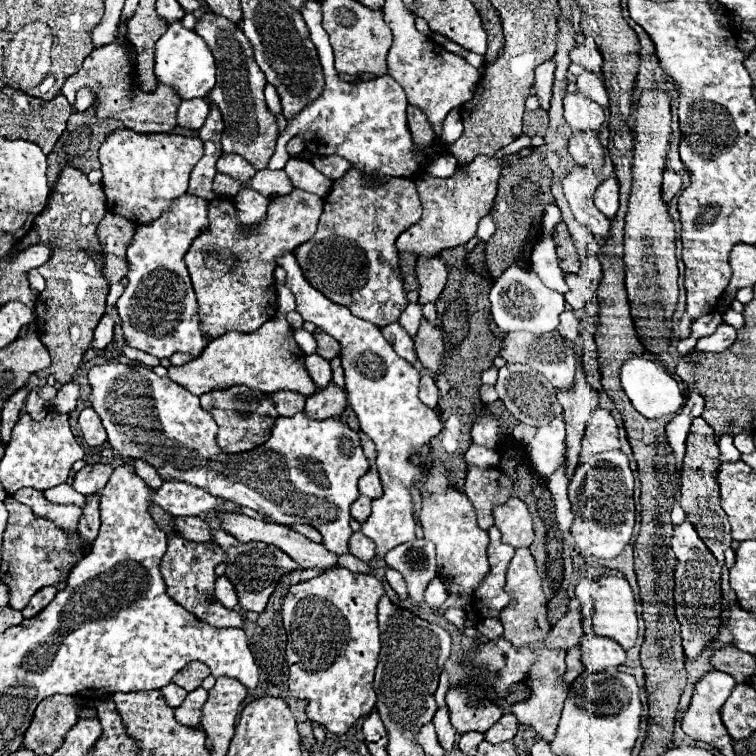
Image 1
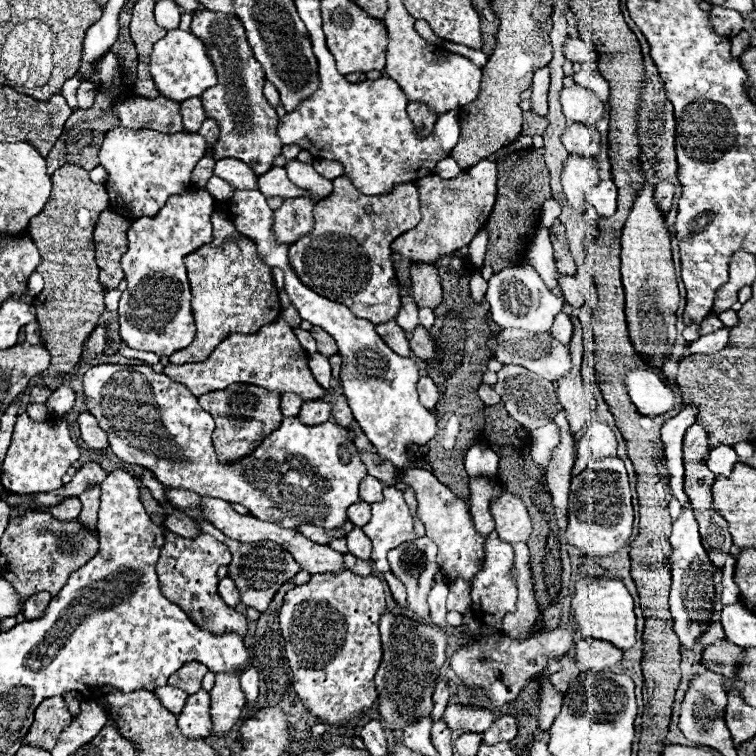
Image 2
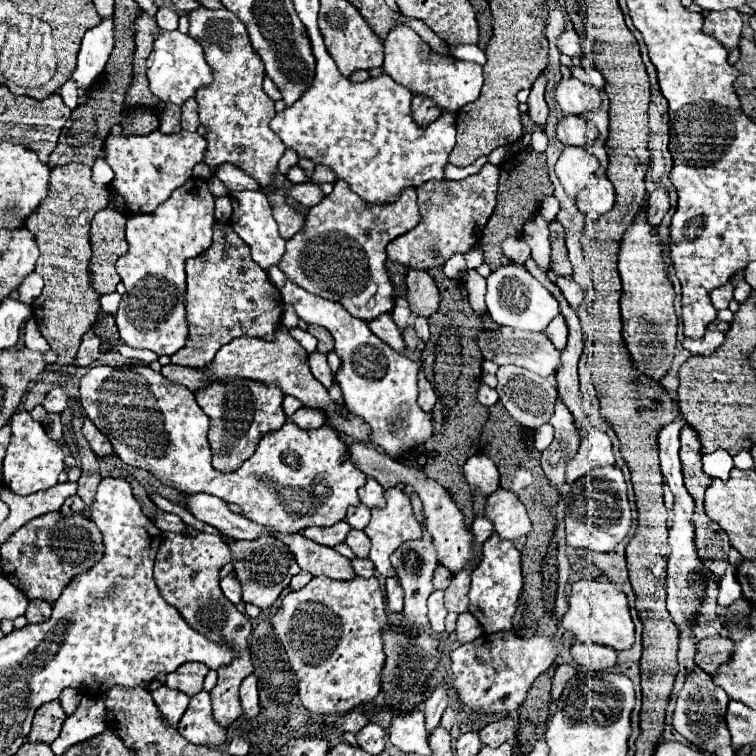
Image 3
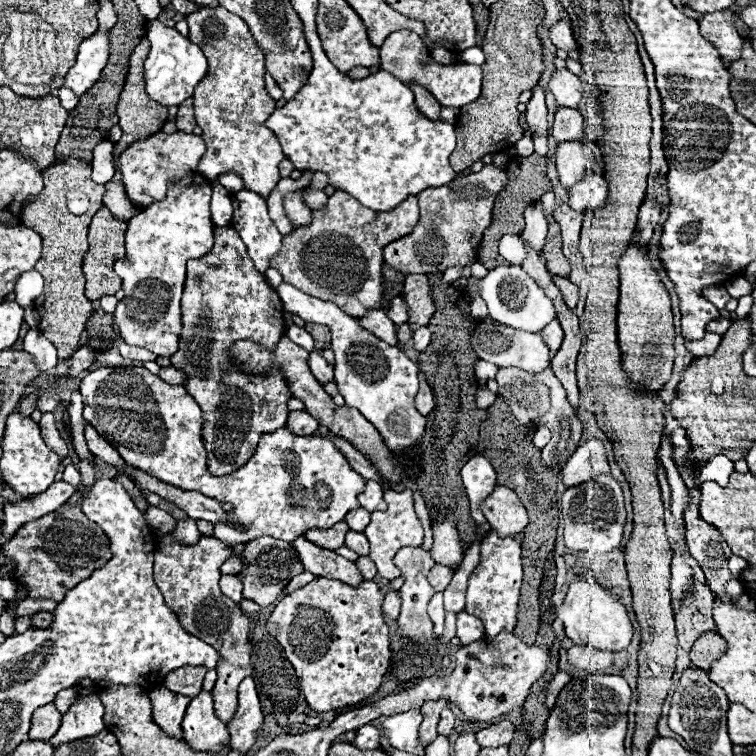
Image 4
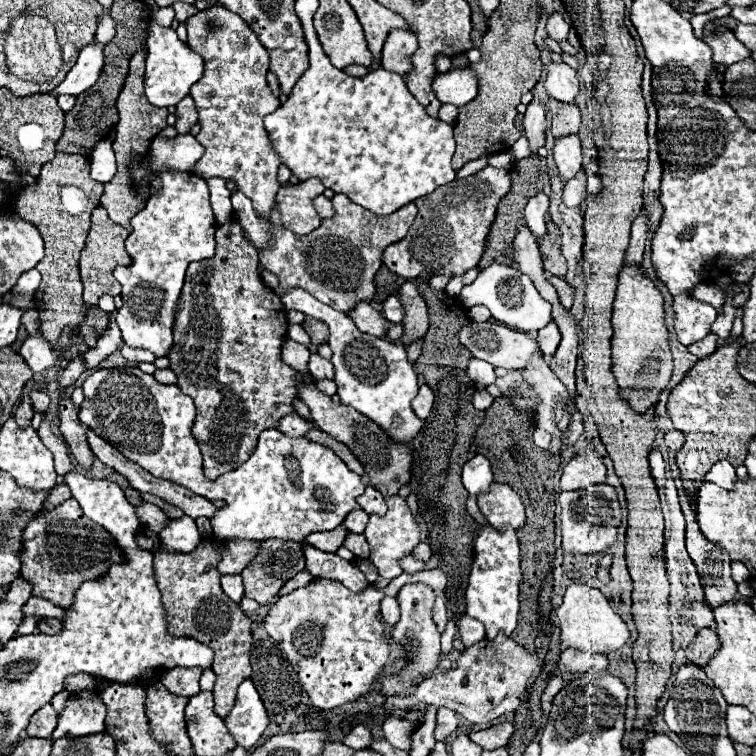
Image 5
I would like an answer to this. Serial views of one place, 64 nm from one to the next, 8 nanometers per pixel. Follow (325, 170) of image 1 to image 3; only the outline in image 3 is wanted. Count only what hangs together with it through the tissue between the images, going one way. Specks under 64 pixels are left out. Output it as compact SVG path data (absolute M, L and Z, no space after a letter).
M316 166L314 168L314 180L316 182L334 182L336 174L334 174L334 170L330 170L326 166Z

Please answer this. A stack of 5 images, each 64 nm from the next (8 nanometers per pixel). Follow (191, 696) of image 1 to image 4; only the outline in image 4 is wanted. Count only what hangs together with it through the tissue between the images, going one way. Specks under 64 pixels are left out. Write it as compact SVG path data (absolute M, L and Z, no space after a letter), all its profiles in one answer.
M202 690L190 700L182 720L182 734L192 748L202 752L218 754L224 746L230 744L226 724L220 722L214 714L210 692Z

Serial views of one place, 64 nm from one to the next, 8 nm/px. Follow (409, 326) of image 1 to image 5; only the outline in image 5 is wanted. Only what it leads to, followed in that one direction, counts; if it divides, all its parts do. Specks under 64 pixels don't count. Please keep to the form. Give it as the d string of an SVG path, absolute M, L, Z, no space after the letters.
M388 296L386 302L384 302L384 308L382 308L382 314L386 316L388 322L394 322L394 324L400 324L402 318L404 318L404 308L398 300L398 296Z

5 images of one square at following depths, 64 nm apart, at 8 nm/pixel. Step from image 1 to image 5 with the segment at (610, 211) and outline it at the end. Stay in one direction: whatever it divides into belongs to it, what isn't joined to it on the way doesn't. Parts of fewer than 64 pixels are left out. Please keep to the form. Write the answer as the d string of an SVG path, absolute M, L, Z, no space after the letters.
M580 172L576 178L572 178L572 180L566 182L566 186L564 186L564 196L562 196L562 200L564 200L566 206L578 208L580 202L584 200L584 194L596 196L596 194L592 194L592 188L586 188L586 178L588 178L588 176L586 176L584 172Z

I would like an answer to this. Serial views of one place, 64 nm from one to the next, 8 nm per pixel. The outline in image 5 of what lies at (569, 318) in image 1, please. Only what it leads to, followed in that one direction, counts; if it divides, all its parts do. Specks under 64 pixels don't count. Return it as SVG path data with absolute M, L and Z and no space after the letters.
M550 322L546 328L538 330L538 342L540 342L540 348L542 348L542 354L546 358L550 358L558 344L560 344L560 332L558 332L558 326L554 322Z

